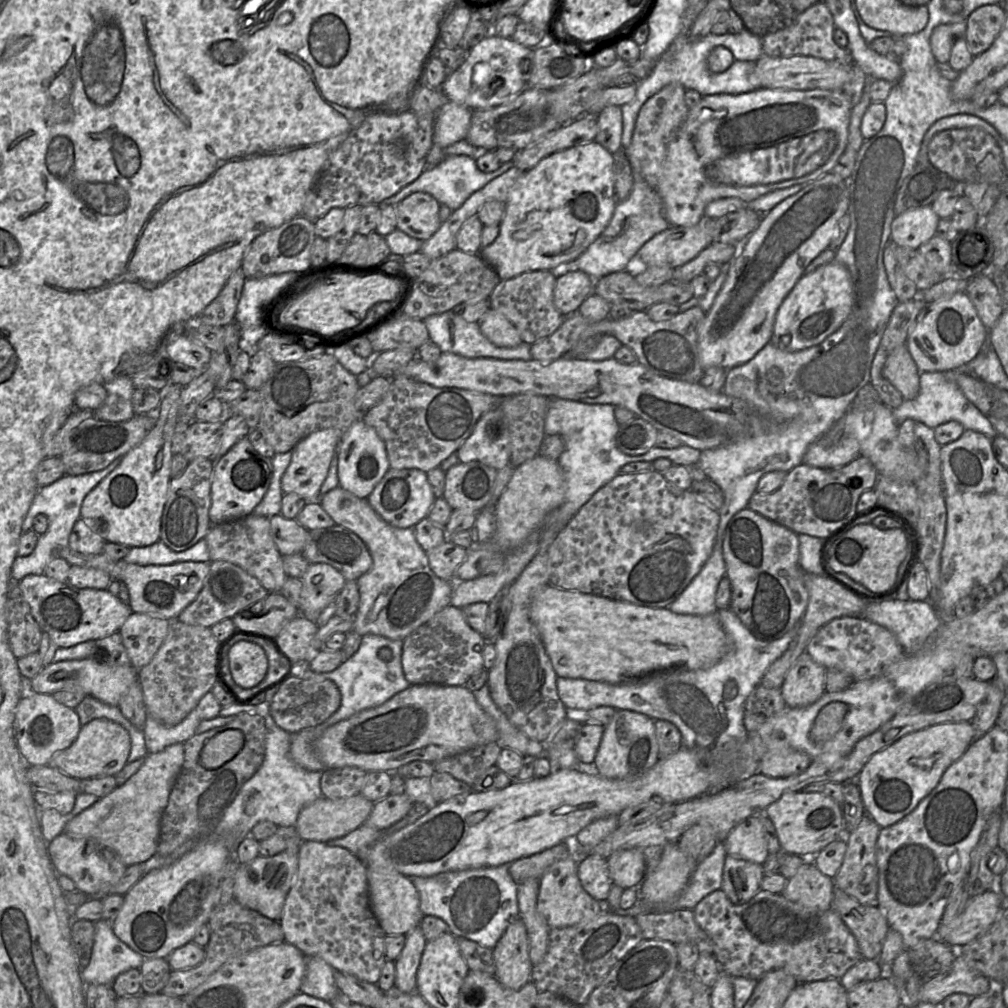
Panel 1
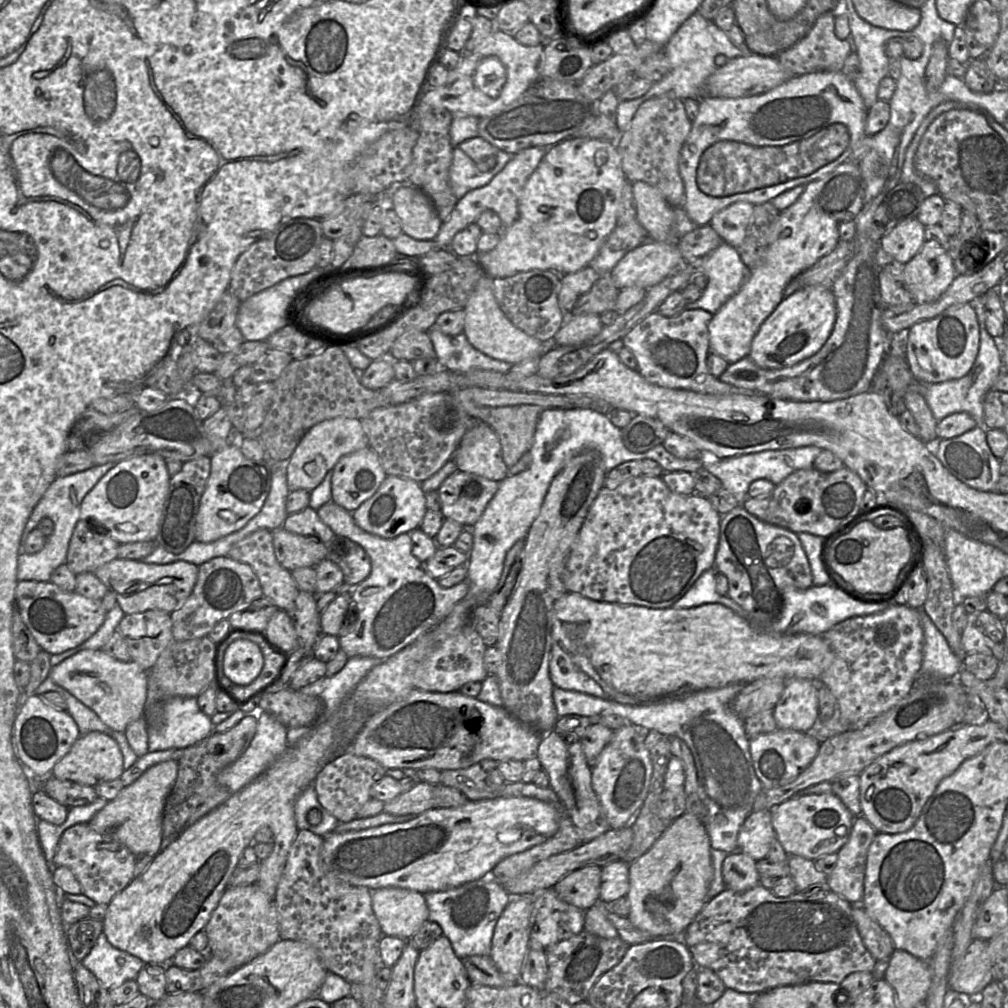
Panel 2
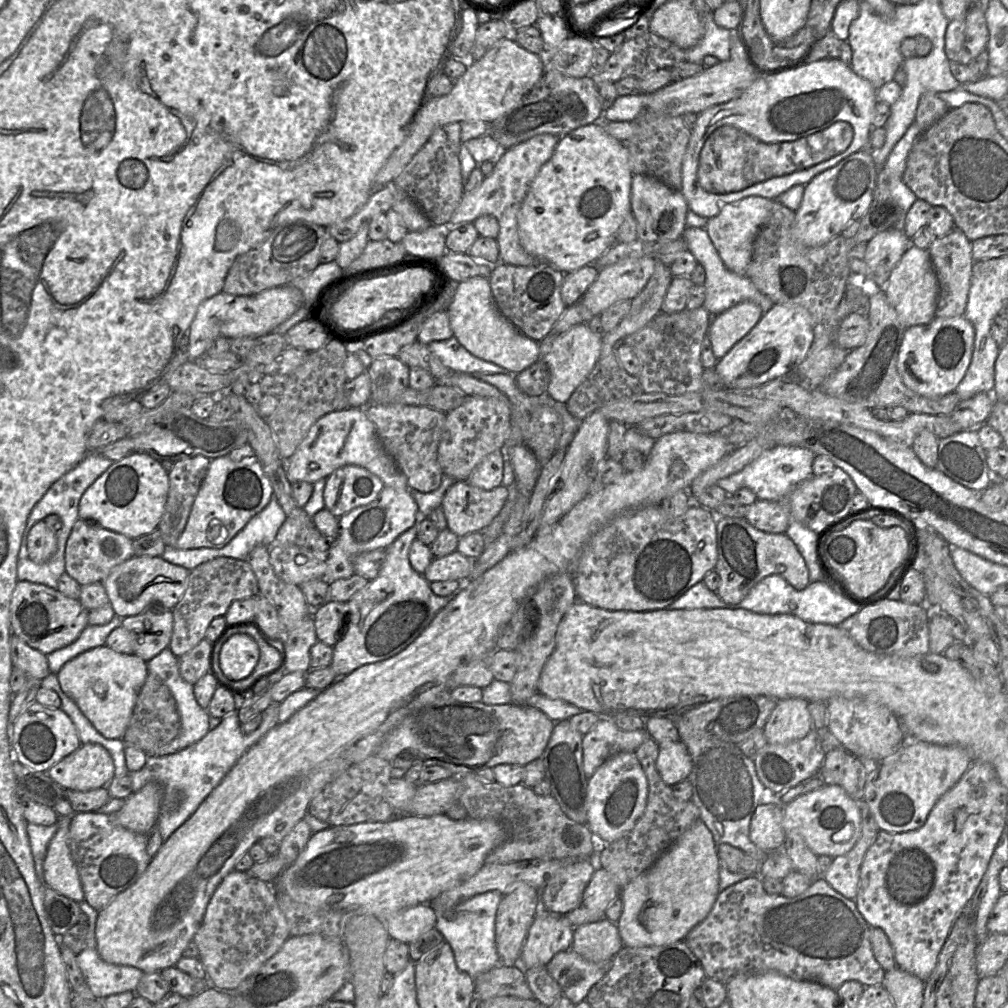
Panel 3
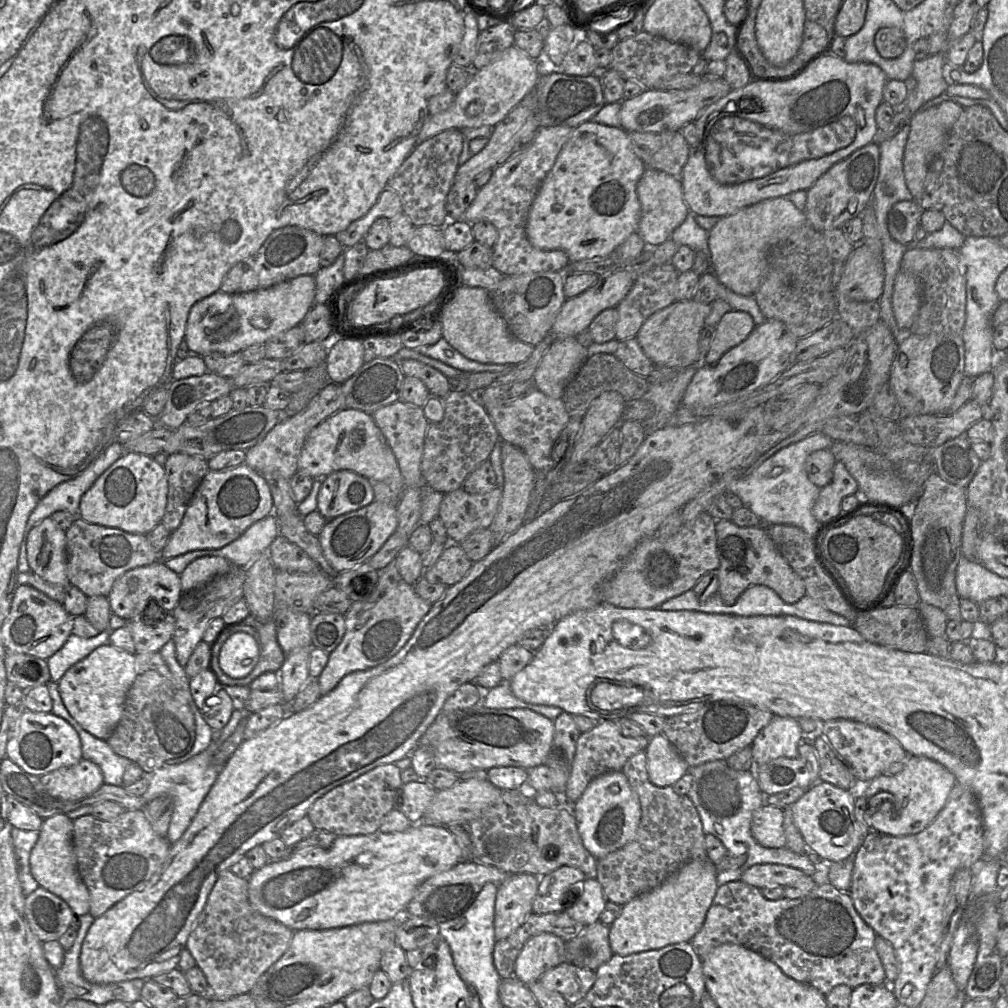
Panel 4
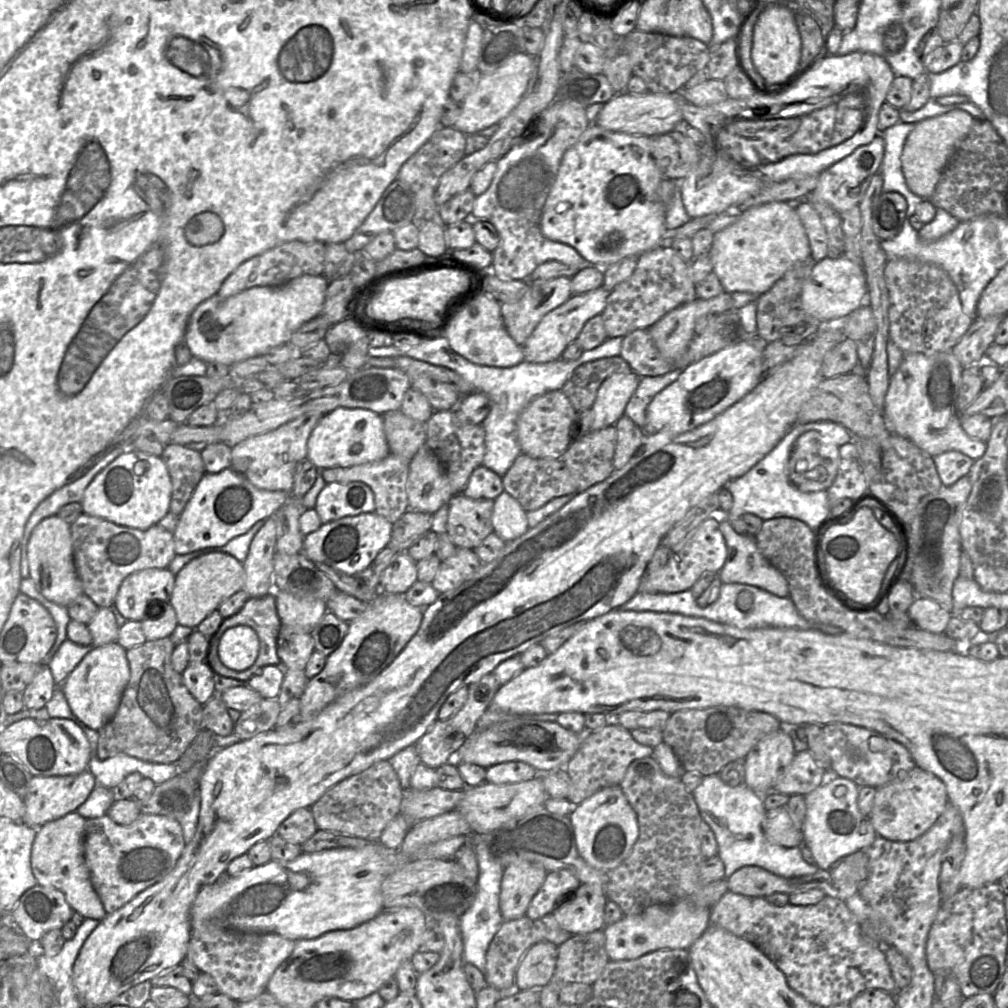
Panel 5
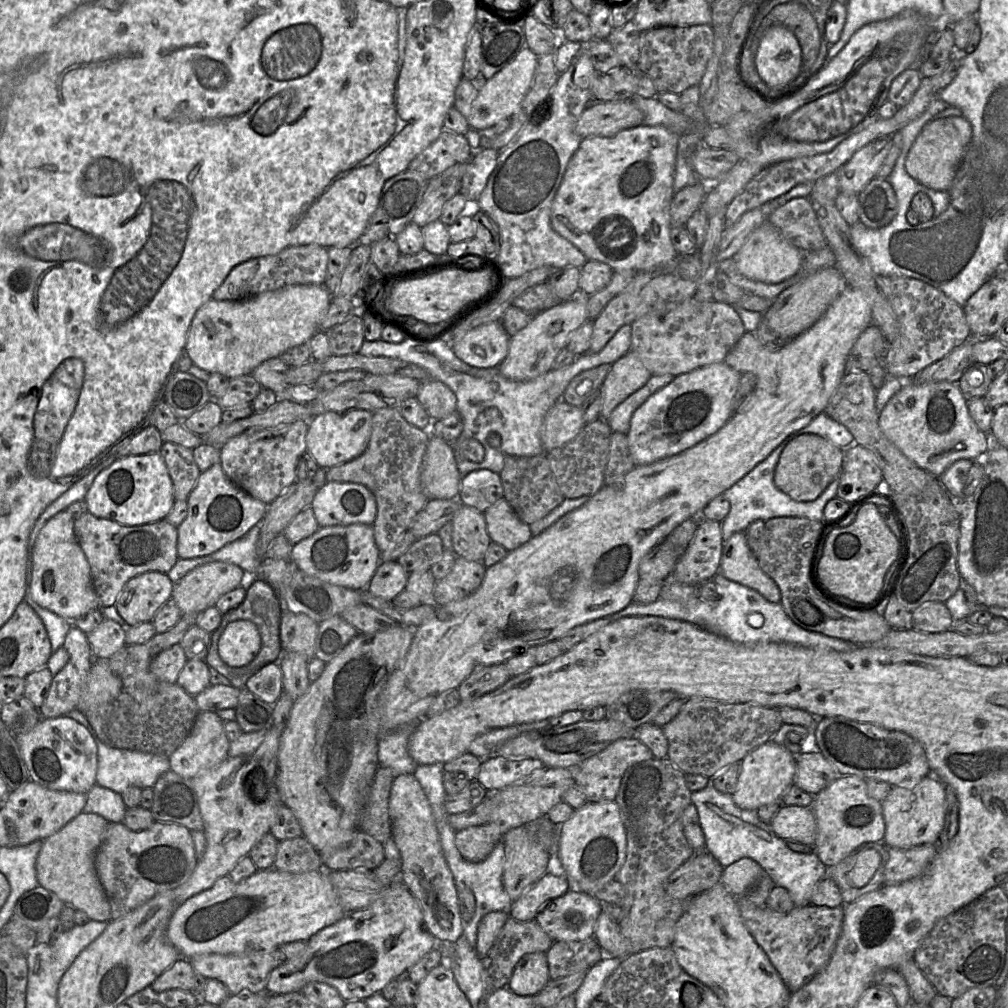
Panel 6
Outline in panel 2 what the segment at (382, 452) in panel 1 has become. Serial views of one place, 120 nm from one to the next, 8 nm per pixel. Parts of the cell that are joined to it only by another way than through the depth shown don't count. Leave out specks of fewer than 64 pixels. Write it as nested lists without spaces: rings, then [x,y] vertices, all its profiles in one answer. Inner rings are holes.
[[[369,446],[349,453],[333,468],[332,501],[352,513],[378,490],[386,476],[378,455]]]

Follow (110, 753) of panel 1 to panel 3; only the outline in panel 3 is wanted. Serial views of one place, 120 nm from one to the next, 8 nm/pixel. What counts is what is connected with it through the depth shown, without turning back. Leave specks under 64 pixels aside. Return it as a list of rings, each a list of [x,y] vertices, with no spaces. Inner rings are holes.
[[[82,744],[46,772],[65,790],[89,791],[106,787],[115,777],[110,753],[100,744]]]

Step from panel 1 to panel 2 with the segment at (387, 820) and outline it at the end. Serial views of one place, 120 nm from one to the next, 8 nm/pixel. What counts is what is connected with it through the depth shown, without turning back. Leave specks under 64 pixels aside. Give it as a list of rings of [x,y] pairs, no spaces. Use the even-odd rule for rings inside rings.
[[[418,782],[407,792],[384,804],[384,813],[392,815],[419,815],[433,808],[434,785]]]

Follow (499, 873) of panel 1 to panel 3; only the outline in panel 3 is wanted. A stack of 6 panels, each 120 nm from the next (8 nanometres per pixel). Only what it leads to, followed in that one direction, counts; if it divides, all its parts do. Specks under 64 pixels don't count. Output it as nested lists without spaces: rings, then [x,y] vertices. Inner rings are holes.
[[[488,891],[464,900],[445,912],[435,912],[435,928],[443,935],[444,942],[451,946],[457,968],[473,979],[500,964],[495,942],[495,920],[502,896],[499,891]]]

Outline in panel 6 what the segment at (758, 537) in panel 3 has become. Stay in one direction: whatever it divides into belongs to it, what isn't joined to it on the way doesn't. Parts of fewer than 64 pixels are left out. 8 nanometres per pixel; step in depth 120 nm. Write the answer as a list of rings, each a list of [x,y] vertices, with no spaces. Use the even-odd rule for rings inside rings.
[[[745,531],[734,533],[725,543],[720,570],[728,580],[751,588],[772,603],[781,603],[781,592],[773,579],[766,575],[753,555]]]

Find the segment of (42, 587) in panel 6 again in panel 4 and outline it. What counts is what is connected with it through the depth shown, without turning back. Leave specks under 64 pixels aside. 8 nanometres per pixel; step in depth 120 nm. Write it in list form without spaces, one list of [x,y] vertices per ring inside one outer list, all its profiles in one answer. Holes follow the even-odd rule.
[[[47,517],[35,525],[27,540],[30,571],[47,583],[67,587],[66,531]]]

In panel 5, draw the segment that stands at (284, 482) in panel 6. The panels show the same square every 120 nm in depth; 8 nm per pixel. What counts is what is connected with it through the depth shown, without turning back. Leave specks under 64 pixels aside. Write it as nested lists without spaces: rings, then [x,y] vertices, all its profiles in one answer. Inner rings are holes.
[[[310,411],[273,431],[240,442],[232,448],[231,468],[258,489],[291,493],[297,466],[307,459],[310,434],[323,416],[318,411]]]

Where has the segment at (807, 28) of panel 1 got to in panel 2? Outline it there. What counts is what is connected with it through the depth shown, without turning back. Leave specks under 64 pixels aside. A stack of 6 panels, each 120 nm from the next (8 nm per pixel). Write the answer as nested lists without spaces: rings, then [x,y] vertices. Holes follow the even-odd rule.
[[[829,11],[816,20],[806,36],[775,56],[786,71],[794,76],[800,76],[822,71],[840,72],[843,70],[846,58],[853,50],[854,46],[850,39],[840,40],[836,37],[835,12]]]

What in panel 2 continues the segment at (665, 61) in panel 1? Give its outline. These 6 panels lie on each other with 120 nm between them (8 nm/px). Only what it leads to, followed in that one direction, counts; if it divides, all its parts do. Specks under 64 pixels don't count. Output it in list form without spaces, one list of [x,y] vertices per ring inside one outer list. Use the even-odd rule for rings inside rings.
[[[697,11],[679,27],[665,45],[665,54],[671,63],[669,74],[661,81],[654,82],[643,96],[632,100],[619,101],[615,124],[622,133],[629,128],[639,106],[653,97],[663,94],[674,94],[679,99],[701,99],[706,79],[718,68],[714,63],[714,59],[718,54],[723,54],[730,60],[748,53],[743,53],[731,42],[727,32],[718,28],[713,21],[707,20]]]

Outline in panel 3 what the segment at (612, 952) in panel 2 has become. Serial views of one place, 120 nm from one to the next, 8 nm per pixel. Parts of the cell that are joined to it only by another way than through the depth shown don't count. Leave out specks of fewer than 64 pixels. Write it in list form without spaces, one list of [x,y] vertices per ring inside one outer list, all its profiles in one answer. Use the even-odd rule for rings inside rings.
[[[572,949],[557,953],[546,965],[563,996],[574,1005],[586,999],[591,987],[610,969],[610,961],[590,962]]]

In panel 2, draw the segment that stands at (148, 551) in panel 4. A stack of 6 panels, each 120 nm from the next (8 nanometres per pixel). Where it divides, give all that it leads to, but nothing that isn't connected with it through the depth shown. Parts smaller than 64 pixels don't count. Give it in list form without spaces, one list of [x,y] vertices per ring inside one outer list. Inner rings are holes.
[[[79,520],[74,528],[66,564],[75,575],[94,573],[106,563],[118,558],[120,544],[109,535],[96,533],[104,533],[106,530],[92,528],[99,527],[89,527],[87,520]]]

